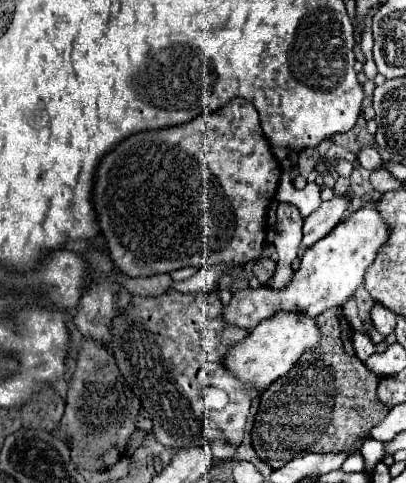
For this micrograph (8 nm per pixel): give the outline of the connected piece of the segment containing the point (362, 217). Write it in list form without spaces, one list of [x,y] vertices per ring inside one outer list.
[[[368,201],[362,209],[338,223],[332,233],[306,249],[300,261],[300,269],[294,271],[292,283],[282,289],[282,293],[274,293],[264,287],[236,291],[230,305],[224,307],[222,317],[224,321],[252,331],[260,321],[272,317],[276,311],[298,311],[310,317],[318,317],[330,307],[342,307],[356,293],[356,289],[364,285],[366,269],[372,265],[378,249],[388,243],[388,237],[390,227],[386,221],[382,221],[378,203]]]

